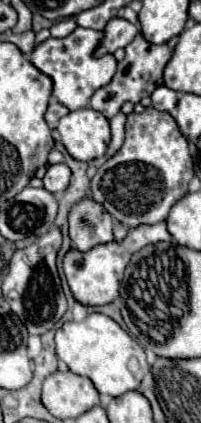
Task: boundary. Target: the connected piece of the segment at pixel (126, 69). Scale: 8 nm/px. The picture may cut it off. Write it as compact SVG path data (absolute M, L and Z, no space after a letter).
M141 33L135 37L135 41L131 41L131 45L127 45L125 49L125 59L121 63L117 63L117 73L111 79L109 85L105 85L103 89L97 89L95 95L91 97L91 109L103 113L107 119L111 119L113 115L119 113L121 105L125 101L137 103L141 101L141 97L151 95L161 83L163 83L163 67L167 65L171 57L171 49L167 45L153 45L149 43Z

